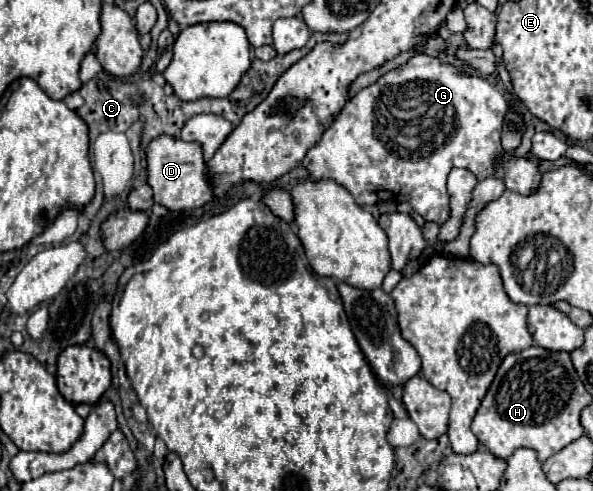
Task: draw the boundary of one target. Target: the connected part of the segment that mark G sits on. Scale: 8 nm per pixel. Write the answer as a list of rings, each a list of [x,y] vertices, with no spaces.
[[[417,54],[409,58],[409,62],[381,76],[375,84],[357,92],[325,130],[321,142],[307,152],[301,166],[307,168],[309,180],[313,182],[335,180],[347,188],[359,206],[383,200],[409,202],[425,222],[441,226],[451,216],[449,196],[445,190],[451,168],[467,168],[477,176],[477,180],[497,174],[497,164],[503,154],[501,128],[505,112],[507,100],[489,80],[465,74],[455,64],[441,62],[439,58]]]

